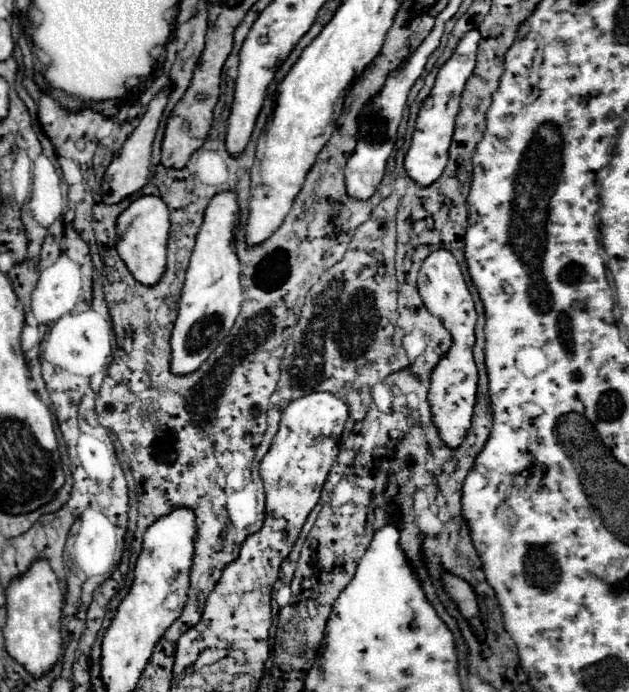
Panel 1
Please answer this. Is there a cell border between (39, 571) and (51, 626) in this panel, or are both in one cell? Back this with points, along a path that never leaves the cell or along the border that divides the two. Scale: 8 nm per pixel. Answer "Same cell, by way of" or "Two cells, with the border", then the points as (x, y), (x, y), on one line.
Same cell, by way of (46, 598)

